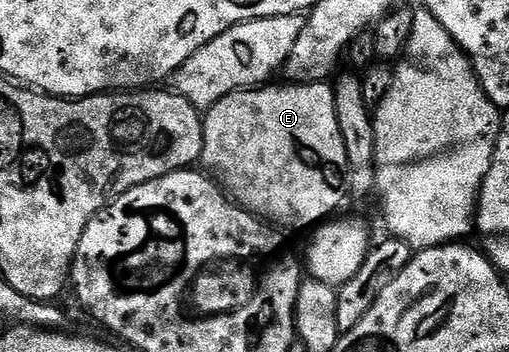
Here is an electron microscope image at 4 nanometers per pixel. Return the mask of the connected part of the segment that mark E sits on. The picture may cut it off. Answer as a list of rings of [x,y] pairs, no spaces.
[[[328,82],[323,83],[299,83],[296,85],[284,85],[285,87],[273,87],[274,85],[262,85],[256,89],[236,91],[234,95],[223,97],[216,105],[209,108],[204,116],[205,132],[203,133],[203,153],[201,159],[210,167],[212,178],[232,198],[237,206],[245,208],[252,215],[262,221],[268,221],[278,228],[294,227],[301,231],[304,227],[316,228],[326,222],[330,217],[338,214],[337,206],[347,199],[347,176],[349,173],[349,162],[347,161],[347,149],[343,145],[343,133],[339,133],[339,117],[335,117],[335,97],[333,88]]]

